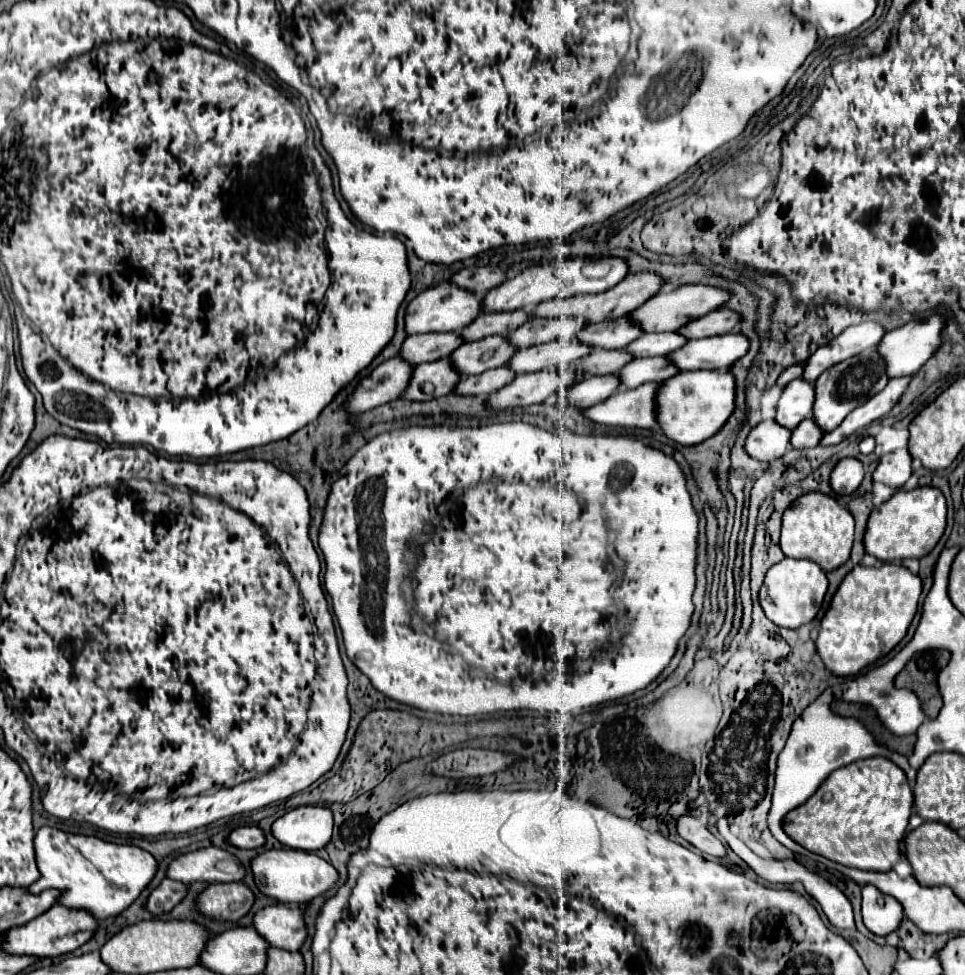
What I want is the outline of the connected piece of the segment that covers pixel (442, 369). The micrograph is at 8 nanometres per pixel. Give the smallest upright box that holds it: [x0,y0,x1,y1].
[403,359,461,401]

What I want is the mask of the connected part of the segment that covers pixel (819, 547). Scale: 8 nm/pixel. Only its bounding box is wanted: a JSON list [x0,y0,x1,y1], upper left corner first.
[781,493,853,571]

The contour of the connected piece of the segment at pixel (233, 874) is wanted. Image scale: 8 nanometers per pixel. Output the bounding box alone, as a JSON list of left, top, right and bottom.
[167,847,245,883]

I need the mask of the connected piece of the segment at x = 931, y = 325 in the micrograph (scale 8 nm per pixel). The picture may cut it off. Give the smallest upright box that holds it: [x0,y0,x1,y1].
[877,315,945,379]

